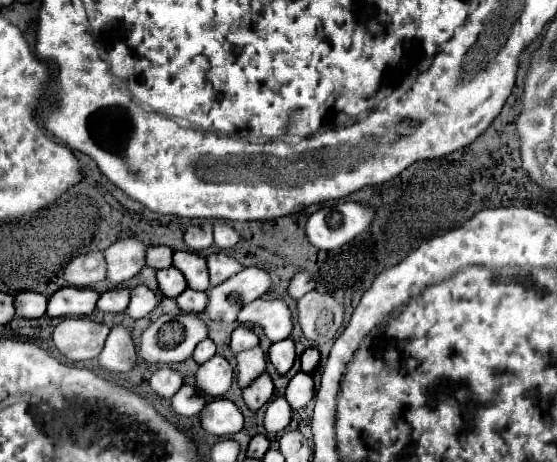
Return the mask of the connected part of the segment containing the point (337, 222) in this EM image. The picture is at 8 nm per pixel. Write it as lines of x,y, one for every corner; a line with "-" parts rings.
354,201
322,207
310,215
306,223
306,235
314,247
332,251
346,245
366,227
370,227
372,217
372,209
366,209

